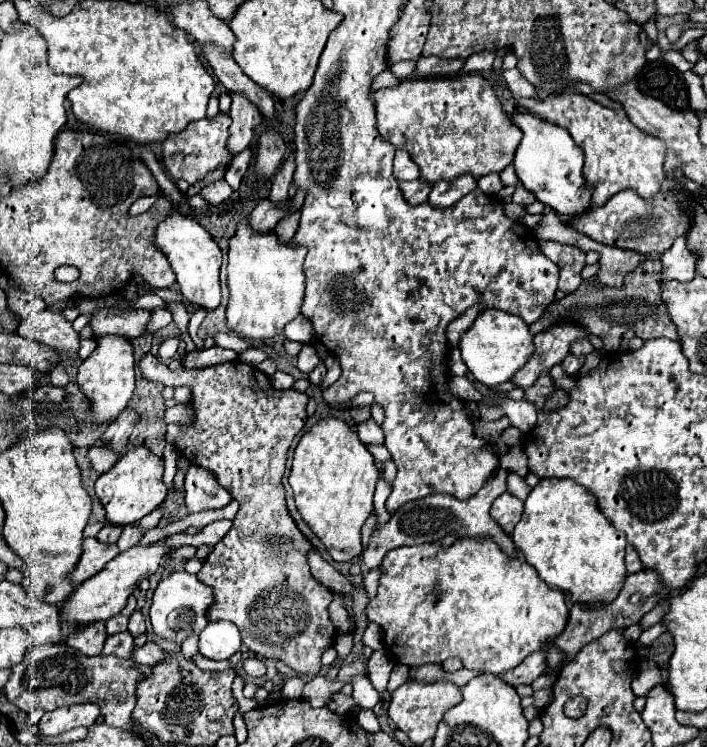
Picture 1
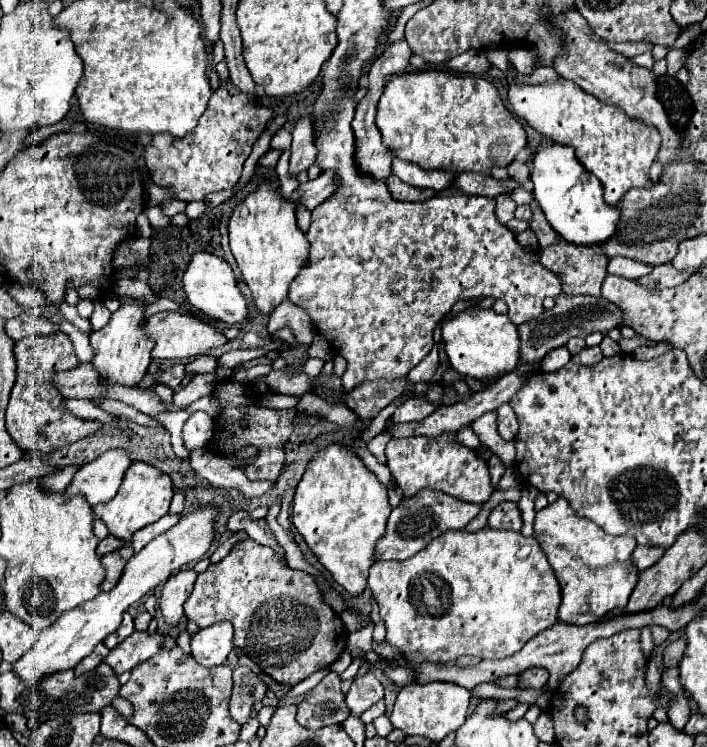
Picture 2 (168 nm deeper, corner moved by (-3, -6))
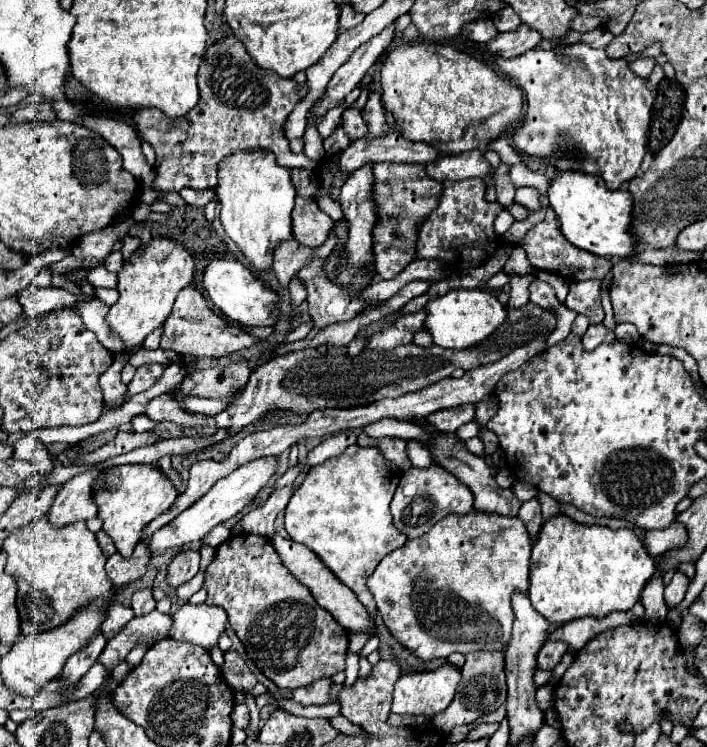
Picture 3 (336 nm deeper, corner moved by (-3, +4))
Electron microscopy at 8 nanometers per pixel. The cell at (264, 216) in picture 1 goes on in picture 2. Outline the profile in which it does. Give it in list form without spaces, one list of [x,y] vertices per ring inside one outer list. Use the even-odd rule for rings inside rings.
[[[328,171],[320,173],[314,181],[308,181],[304,185],[300,185],[296,189],[296,193],[300,195],[298,201],[306,203],[308,211],[314,211],[332,193],[332,179],[328,179]]]

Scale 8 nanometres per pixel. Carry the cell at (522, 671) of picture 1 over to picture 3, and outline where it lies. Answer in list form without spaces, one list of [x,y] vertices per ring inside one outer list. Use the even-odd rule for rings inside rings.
[[[546,641],[538,655],[538,669],[554,669],[566,651],[568,645],[564,641]]]

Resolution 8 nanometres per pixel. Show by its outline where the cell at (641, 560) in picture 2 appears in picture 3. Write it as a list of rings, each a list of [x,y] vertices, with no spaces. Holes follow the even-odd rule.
[[[674,521],[674,525],[670,525],[668,529],[648,531],[648,533],[646,533],[644,547],[648,549],[650,555],[662,555],[662,553],[666,553],[666,551],[684,547],[684,545],[686,545],[684,541],[688,541],[686,527],[680,525],[678,521]]]

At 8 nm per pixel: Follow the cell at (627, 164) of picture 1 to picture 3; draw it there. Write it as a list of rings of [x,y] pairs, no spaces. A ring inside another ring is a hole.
[[[582,41],[564,47],[568,55],[568,63],[560,61],[554,51],[532,49],[514,59],[496,57],[500,71],[504,71],[516,85],[520,85],[526,93],[528,109],[524,115],[524,123],[514,129],[514,145],[518,151],[534,157],[534,159],[550,159],[548,163],[558,171],[582,171],[588,175],[598,175],[604,179],[608,189],[618,189],[624,181],[630,181],[638,175],[642,157],[646,153],[648,143],[648,127],[650,127],[650,111],[652,111],[652,91],[646,81],[636,77],[628,67],[628,61],[612,61],[606,57],[604,49],[594,49]]]

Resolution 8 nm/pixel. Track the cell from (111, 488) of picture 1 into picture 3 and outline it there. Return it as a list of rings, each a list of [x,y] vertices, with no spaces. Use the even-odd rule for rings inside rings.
[[[120,465],[104,471],[104,487],[100,489],[100,477],[94,485],[92,499],[98,505],[98,517],[102,519],[102,529],[114,541],[116,551],[122,557],[130,557],[136,543],[142,539],[144,527],[170,509],[178,491],[172,481],[156,465]]]

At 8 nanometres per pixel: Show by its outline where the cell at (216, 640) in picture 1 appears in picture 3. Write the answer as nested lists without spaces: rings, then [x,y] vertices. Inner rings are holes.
[[[184,603],[172,615],[172,629],[168,635],[172,639],[188,641],[198,647],[212,647],[218,643],[220,633],[224,633],[226,621],[228,615],[220,607],[210,607],[206,603],[202,605]]]

